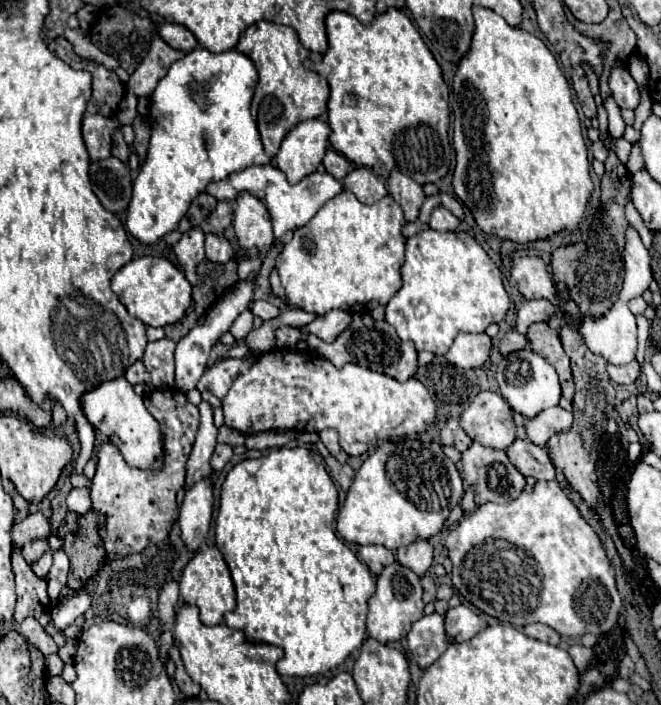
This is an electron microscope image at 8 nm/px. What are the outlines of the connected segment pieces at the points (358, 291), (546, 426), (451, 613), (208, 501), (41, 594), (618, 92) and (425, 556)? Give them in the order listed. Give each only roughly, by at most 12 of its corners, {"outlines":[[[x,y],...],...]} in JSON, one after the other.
{"outlines":[[[346,189],[282,249],[290,305],[370,313],[402,287],[390,195]],[[560,405],[524,421],[528,439],[544,447],[572,425]],[[464,605],[446,613],[448,641],[470,641],[486,621]],[[212,479],[196,481],[182,499],[178,525],[190,549],[212,521]],[[20,549],[12,553],[16,575],[16,623],[40,617],[50,605],[46,581],[38,579]],[[626,67],[610,73],[608,85],[618,107],[638,105],[638,85]],[[416,539],[396,549],[396,559],[420,577],[430,569],[434,547]]]}

